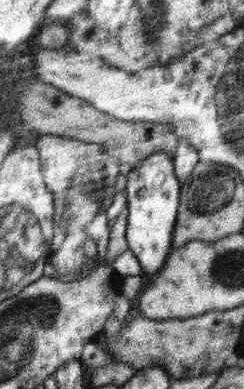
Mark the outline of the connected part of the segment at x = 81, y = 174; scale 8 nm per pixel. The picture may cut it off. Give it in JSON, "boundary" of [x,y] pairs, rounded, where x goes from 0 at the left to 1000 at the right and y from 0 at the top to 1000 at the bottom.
{"boundary":[[[221,344],[168,347],[135,362],[156,380],[160,414],[189,481],[213,496],[217,519],[217,594],[205,640],[213,656],[180,681],[180,710],[230,710],[254,725],[295,725],[365,710],[385,692],[418,684],[434,661],[451,584],[443,584],[439,540],[480,499],[467,486],[488,450],[484,411],[455,401],[402,368],[361,368],[287,350]]]}

